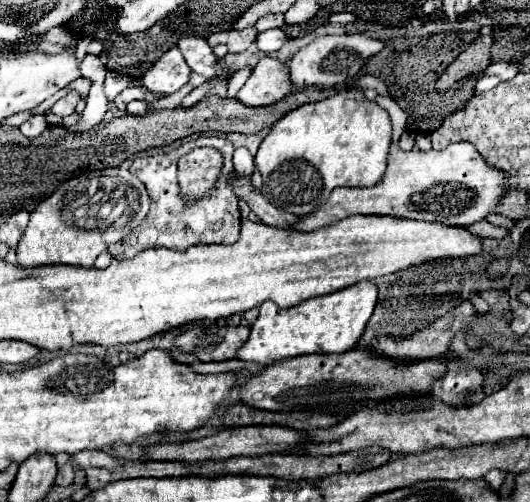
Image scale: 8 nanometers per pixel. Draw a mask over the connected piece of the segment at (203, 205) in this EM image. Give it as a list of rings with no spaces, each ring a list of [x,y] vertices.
[[[199,137],[193,139],[179,149],[165,153],[165,155],[151,155],[151,157],[141,157],[135,159],[129,167],[129,171],[147,187],[149,197],[151,197],[151,209],[147,217],[141,221],[137,229],[133,229],[123,241],[115,243],[109,247],[109,253],[113,259],[131,259],[143,249],[149,247],[167,247],[167,249],[177,249],[185,251],[191,245],[199,243],[219,243],[219,245],[233,245],[239,239],[241,231],[241,215],[239,215],[239,199],[235,193],[231,193],[231,183],[225,179],[219,179],[219,187],[211,197],[205,197],[203,201],[191,203],[185,207],[185,201],[179,199],[179,189],[177,189],[177,161],[189,153],[195,147],[215,147],[223,153],[223,175],[231,175],[233,171],[233,143],[223,137]]]

